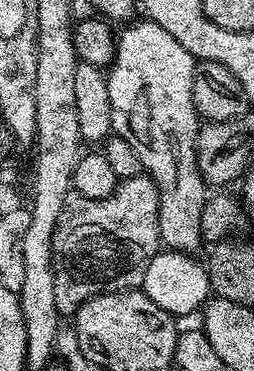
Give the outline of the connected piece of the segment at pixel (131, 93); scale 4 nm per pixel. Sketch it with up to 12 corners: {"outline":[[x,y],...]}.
{"outline":[[164,27],[117,34],[113,132],[158,188],[160,239],[197,254],[196,58]]}

